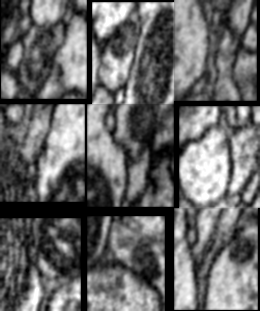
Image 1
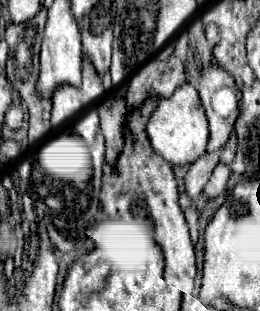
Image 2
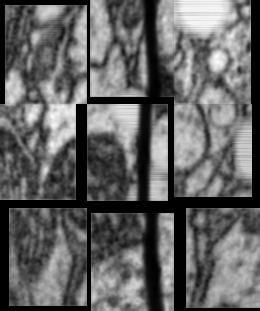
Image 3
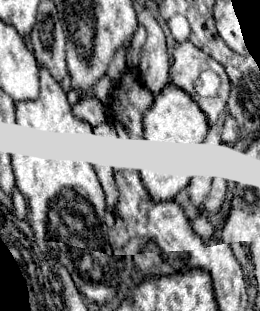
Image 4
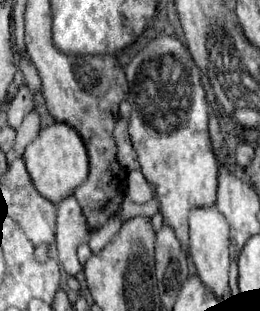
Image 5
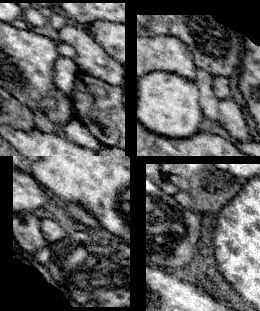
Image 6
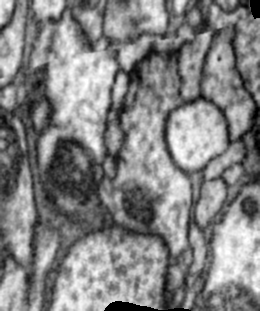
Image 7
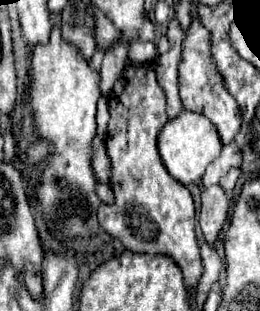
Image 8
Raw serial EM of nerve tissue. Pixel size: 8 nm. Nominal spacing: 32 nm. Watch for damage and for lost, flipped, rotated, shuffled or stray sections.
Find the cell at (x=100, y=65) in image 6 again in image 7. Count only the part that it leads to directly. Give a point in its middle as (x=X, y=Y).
(x=191, y=56)

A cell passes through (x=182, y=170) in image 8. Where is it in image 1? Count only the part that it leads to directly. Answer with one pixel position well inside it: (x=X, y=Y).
(x=204, y=167)

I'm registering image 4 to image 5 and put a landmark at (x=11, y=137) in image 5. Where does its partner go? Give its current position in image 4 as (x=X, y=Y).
(x=226, y=139)

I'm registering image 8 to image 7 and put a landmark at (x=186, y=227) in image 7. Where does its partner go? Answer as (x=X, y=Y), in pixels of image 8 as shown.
(x=195, y=237)

